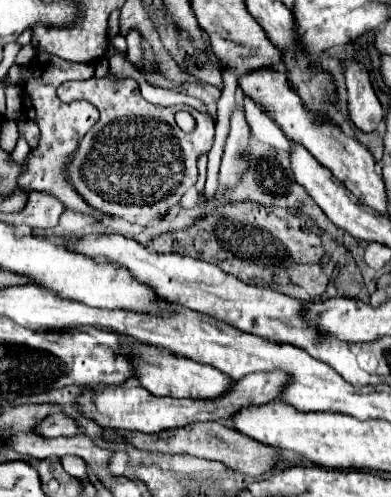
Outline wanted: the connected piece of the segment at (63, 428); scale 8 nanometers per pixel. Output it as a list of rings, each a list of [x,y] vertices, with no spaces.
[[[52,412],[48,418],[44,418],[40,422],[40,426],[36,428],[36,434],[44,436],[44,438],[56,438],[56,436],[76,436],[82,434],[84,428],[70,416],[66,416],[64,412]]]

